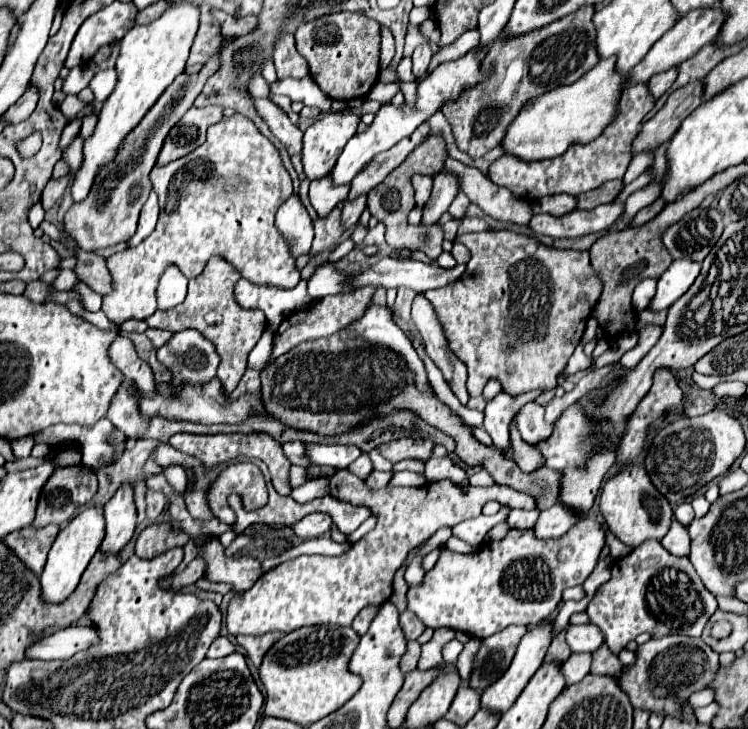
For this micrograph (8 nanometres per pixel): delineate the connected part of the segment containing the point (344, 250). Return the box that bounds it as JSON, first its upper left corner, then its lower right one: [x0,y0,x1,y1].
[329,237,355,261]

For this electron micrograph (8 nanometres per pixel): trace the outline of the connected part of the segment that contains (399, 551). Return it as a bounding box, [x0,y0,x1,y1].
[227,471,537,635]

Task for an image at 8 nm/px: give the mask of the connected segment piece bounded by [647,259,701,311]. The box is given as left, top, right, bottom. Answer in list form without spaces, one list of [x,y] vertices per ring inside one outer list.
[[[687,259],[673,261],[669,265],[669,269],[659,277],[657,293],[649,301],[647,309],[649,311],[669,309],[691,287],[695,277],[699,275],[699,269],[701,269],[699,263],[693,263],[693,261],[687,261]]]

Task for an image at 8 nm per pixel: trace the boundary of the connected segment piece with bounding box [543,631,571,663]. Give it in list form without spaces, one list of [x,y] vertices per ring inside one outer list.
[[[563,631],[563,633],[561,633],[559,637],[555,637],[553,643],[549,645],[543,663],[549,663],[549,661],[553,661],[553,663],[563,663],[569,655],[571,655],[571,649],[569,649],[569,645],[565,643],[565,631]]]

